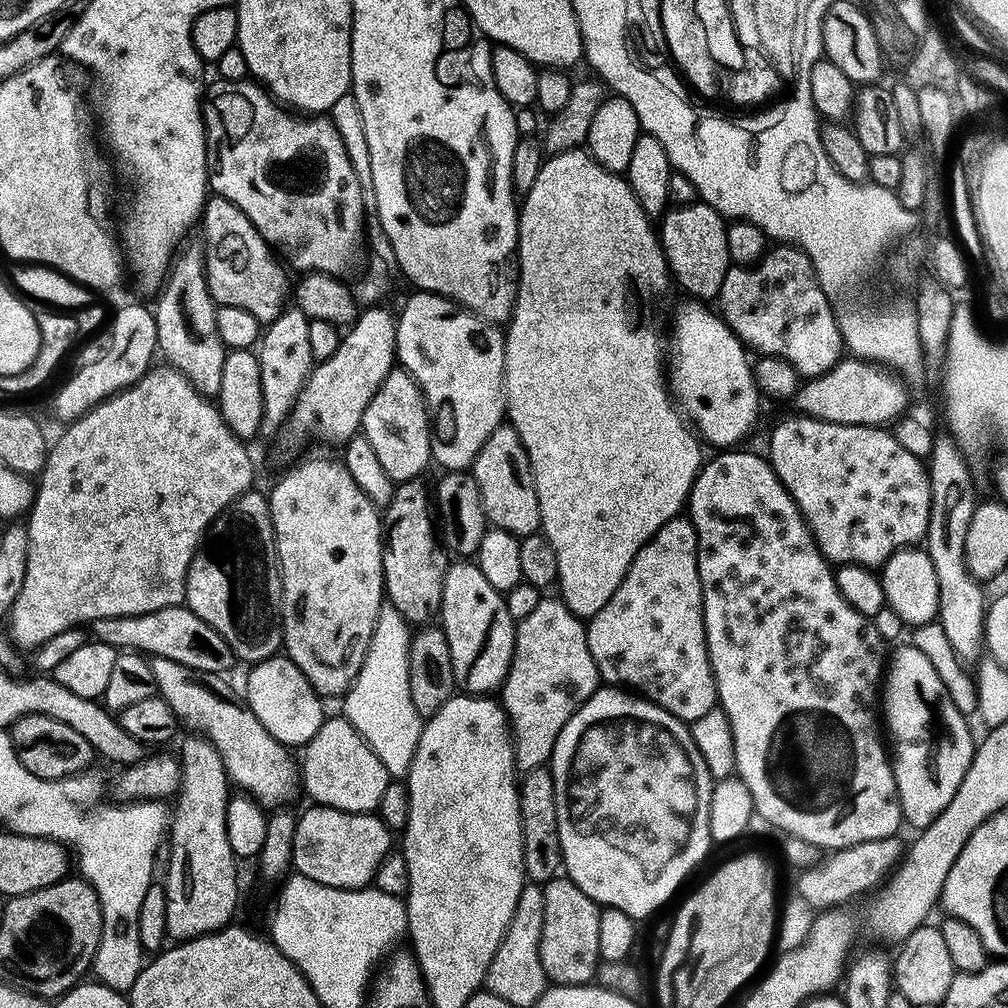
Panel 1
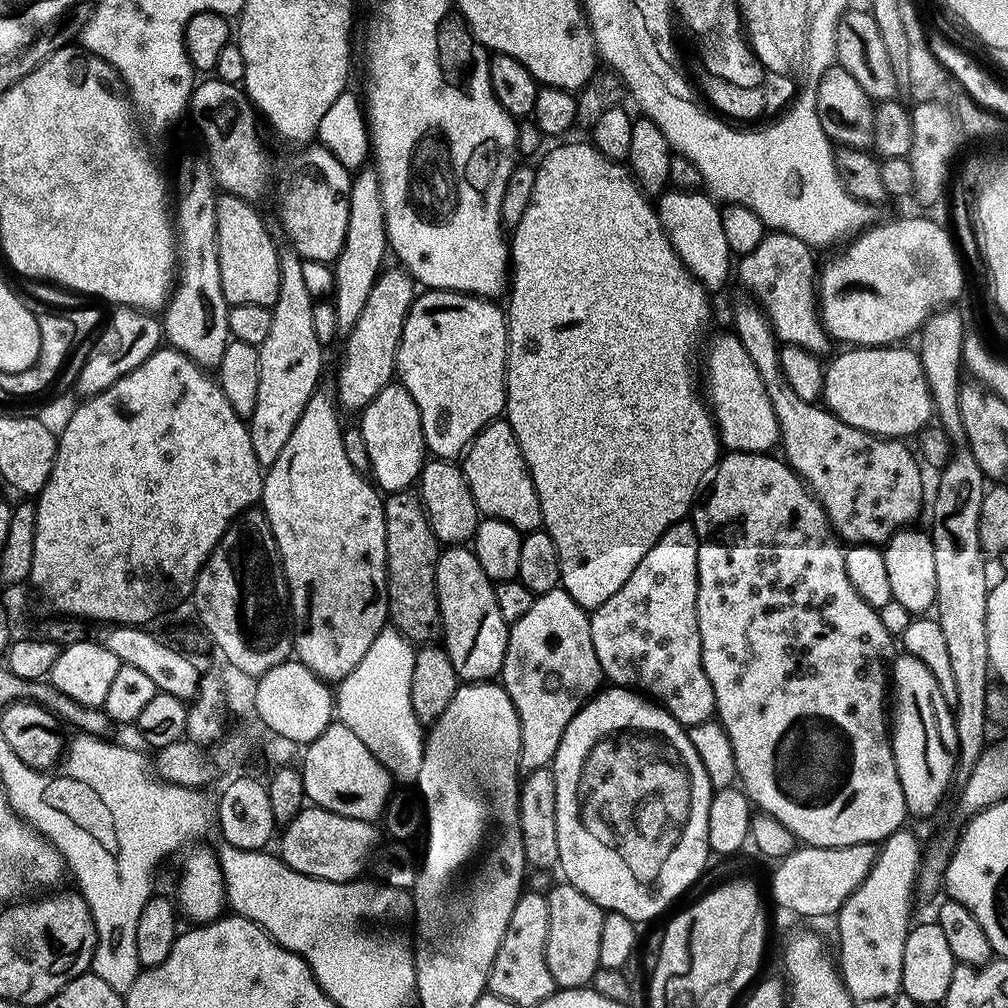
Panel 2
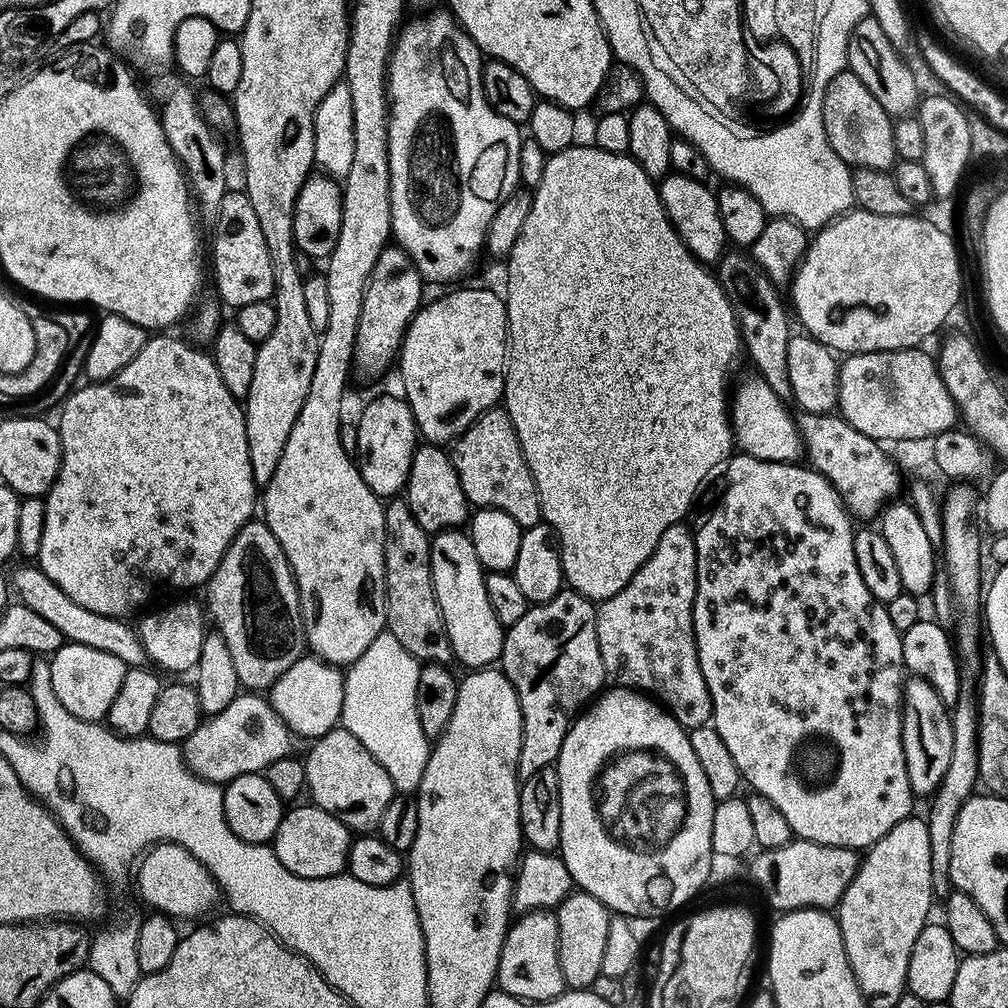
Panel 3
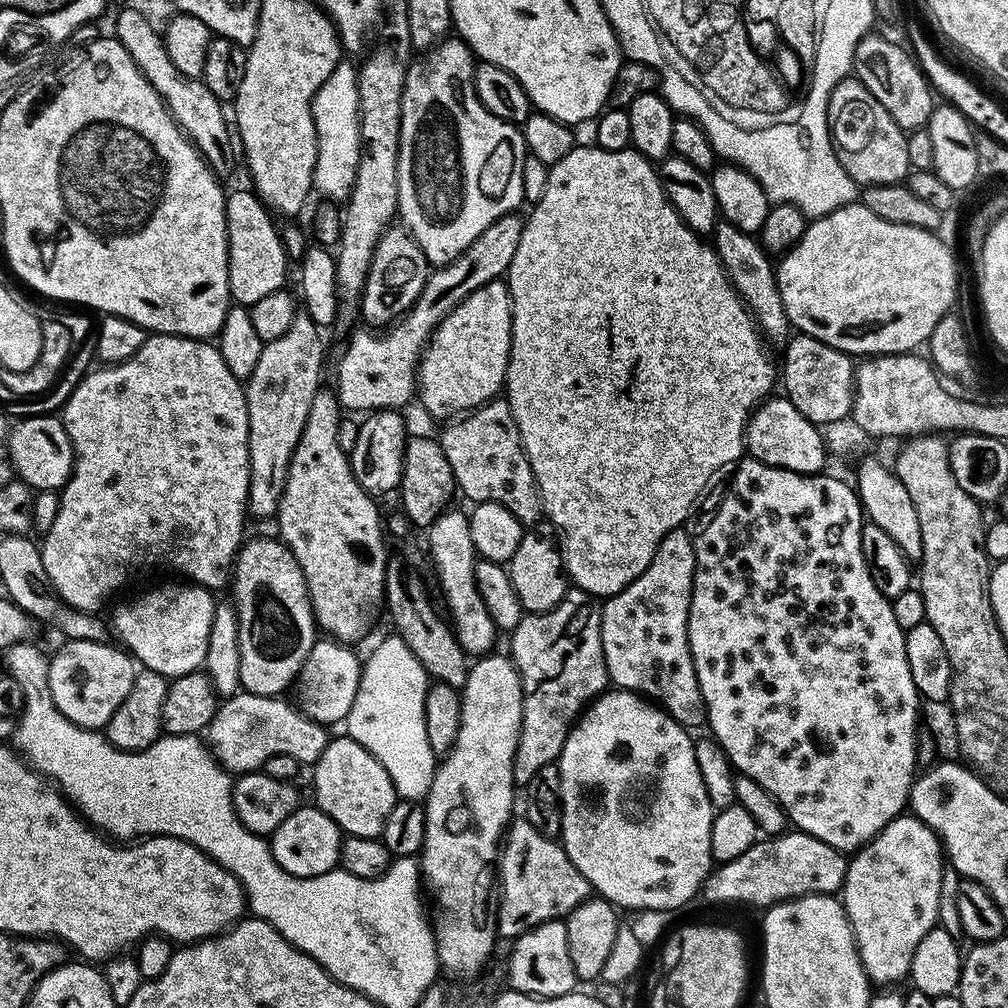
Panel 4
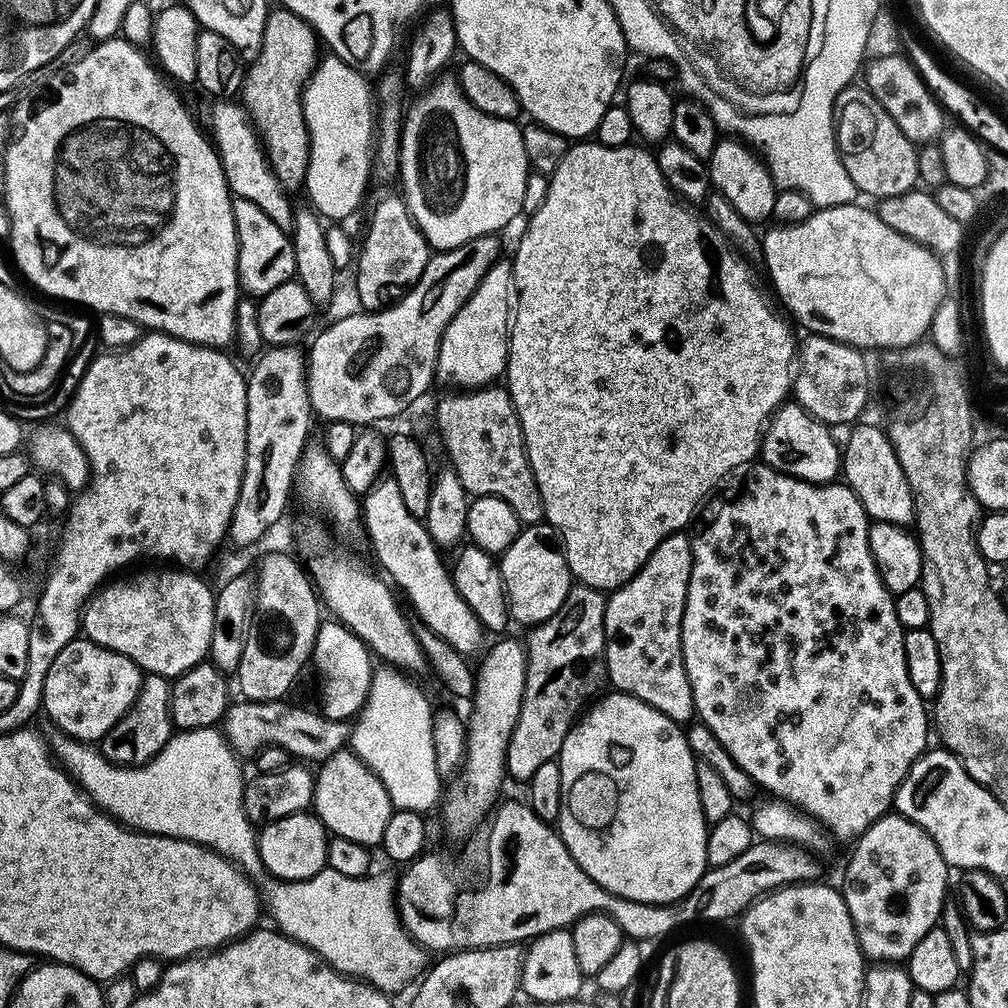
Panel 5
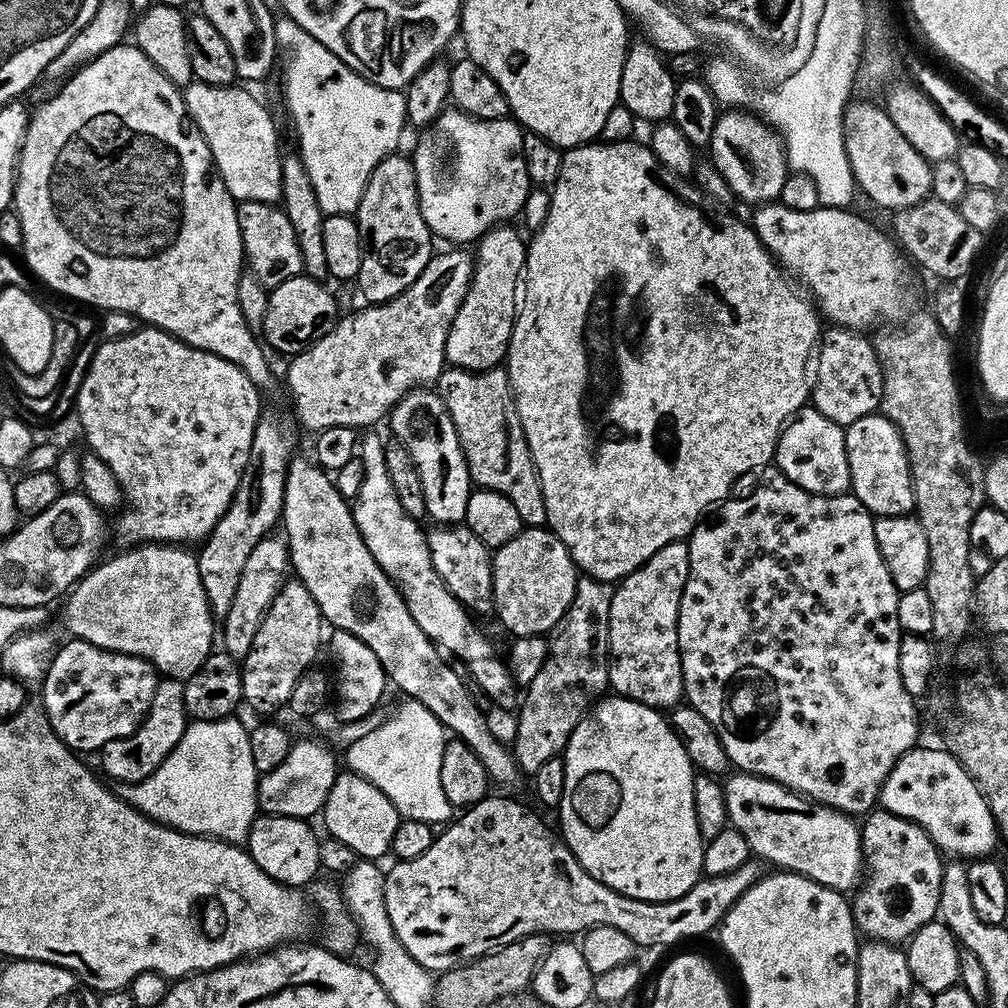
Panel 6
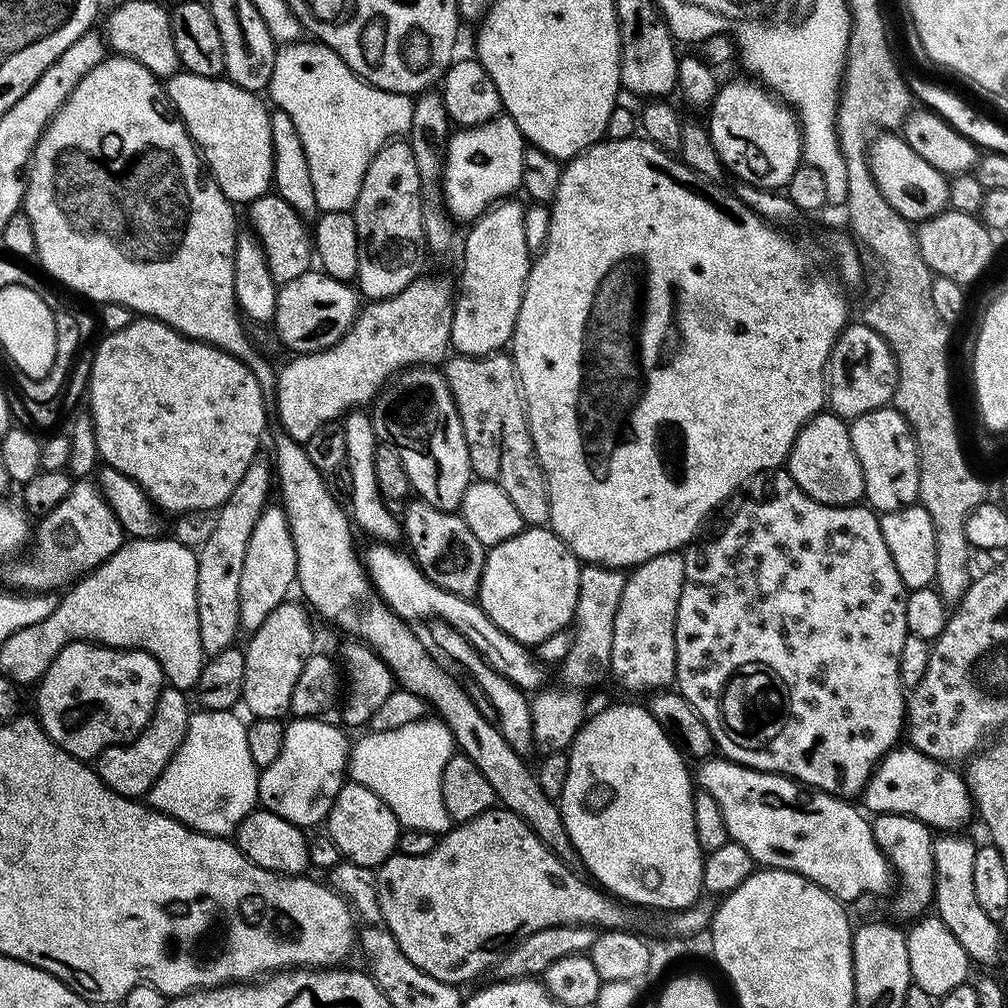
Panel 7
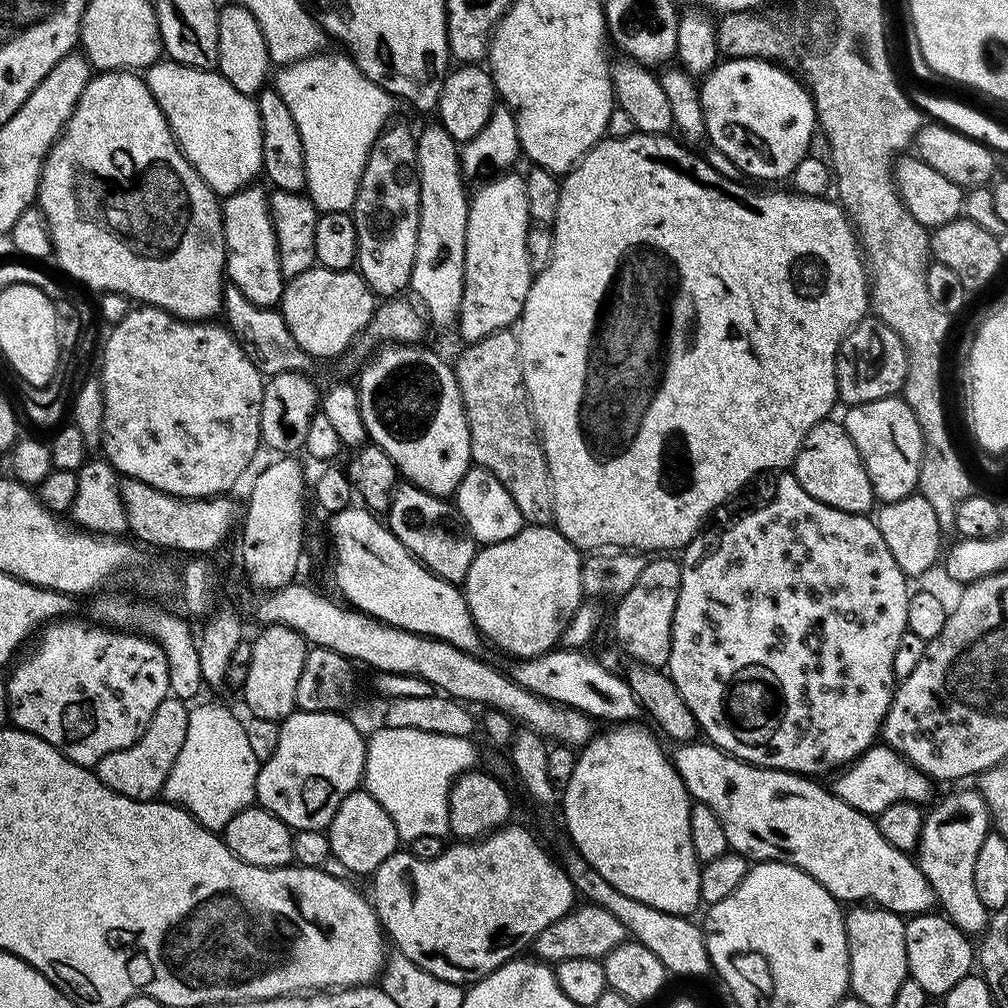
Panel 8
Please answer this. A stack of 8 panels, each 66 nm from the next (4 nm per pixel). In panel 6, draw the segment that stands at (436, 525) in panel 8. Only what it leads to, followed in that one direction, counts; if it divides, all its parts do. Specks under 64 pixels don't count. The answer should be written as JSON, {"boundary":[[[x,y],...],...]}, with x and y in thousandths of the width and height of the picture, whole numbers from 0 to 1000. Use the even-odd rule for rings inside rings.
{"boundary":[[[460,520],[437,522],[431,526],[433,527],[431,527],[430,529],[427,528],[424,531],[424,533],[425,533],[425,545],[428,548],[428,560],[431,562],[432,567],[435,569],[437,573],[438,573],[438,577],[442,581],[442,583],[446,585],[446,587],[450,589],[452,593],[454,593],[456,599],[459,599],[459,601],[461,601],[464,606],[470,609],[473,609],[473,607],[476,609],[482,609],[485,607],[486,609],[489,606],[490,600],[489,600],[489,589],[488,589],[488,555],[487,555],[488,550],[487,547],[485,546],[485,543],[483,543],[481,539],[476,537],[476,535],[474,535],[474,533],[471,532],[469,527],[467,527],[467,525]]]}

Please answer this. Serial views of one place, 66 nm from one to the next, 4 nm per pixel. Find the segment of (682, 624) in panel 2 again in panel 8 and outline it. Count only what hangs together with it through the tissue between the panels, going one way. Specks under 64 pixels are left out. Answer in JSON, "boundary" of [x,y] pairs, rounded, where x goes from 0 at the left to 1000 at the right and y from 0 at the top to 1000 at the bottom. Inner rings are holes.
{"boundary":[[[644,555],[641,565],[633,569],[633,577],[614,592],[611,603],[611,635],[630,658],[658,664],[665,653],[669,601],[676,581],[676,563],[670,555]]]}

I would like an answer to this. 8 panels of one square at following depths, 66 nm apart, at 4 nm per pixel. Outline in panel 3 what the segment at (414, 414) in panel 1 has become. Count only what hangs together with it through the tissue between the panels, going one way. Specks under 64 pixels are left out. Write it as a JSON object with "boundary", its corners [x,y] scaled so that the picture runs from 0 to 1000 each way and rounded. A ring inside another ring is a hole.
{"boundary":[[[377,393],[374,397],[367,398],[357,413],[357,426],[353,429],[353,440],[361,447],[361,460],[359,456],[361,477],[363,482],[367,482],[369,489],[378,494],[389,494],[402,487],[409,451],[413,449],[415,443],[415,426],[413,417],[409,414],[409,405],[404,397],[393,393]]]}

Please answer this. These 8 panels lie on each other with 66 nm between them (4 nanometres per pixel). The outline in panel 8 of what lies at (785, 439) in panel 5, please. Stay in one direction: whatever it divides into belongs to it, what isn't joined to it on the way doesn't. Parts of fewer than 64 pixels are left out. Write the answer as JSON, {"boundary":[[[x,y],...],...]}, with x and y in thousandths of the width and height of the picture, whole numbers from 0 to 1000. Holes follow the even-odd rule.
{"boundary":[[[822,415],[804,427],[794,449],[790,451],[788,471],[796,486],[804,490],[804,494],[819,502],[840,508],[864,509],[870,495],[859,470],[859,462],[836,420],[829,418],[828,421],[827,418],[828,416]]]}

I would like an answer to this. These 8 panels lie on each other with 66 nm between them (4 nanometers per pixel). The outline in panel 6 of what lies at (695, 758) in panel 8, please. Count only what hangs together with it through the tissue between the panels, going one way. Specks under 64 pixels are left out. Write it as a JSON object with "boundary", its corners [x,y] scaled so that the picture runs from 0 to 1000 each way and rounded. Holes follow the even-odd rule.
{"boundary":[[[736,765],[723,769],[717,780],[722,816],[740,831],[747,850],[763,853],[771,862],[803,869],[834,887],[844,886],[854,876],[858,864],[854,818],[840,806],[811,798],[772,776]]]}

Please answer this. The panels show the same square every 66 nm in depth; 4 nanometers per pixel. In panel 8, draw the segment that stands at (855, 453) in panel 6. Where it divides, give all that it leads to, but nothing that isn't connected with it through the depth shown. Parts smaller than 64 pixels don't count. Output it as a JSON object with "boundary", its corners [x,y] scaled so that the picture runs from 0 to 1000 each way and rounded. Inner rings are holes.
{"boundary":[[[887,392],[871,399],[844,402],[840,408],[835,420],[859,462],[870,497],[882,500],[906,491],[913,483],[917,457],[917,432],[907,407],[892,392]]]}

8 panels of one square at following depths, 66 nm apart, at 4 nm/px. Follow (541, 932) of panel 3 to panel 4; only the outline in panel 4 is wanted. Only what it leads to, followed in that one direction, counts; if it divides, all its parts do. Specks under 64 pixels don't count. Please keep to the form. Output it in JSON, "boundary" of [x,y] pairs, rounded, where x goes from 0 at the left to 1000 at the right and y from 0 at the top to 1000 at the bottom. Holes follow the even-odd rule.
{"boundary":[[[560,913],[538,915],[517,929],[507,934],[508,945],[504,948],[504,972],[507,983],[520,984],[524,988],[531,988],[538,992],[545,992],[551,988],[560,988],[563,984],[570,984],[573,980],[569,954],[565,954],[565,935],[562,935],[562,919]]]}

